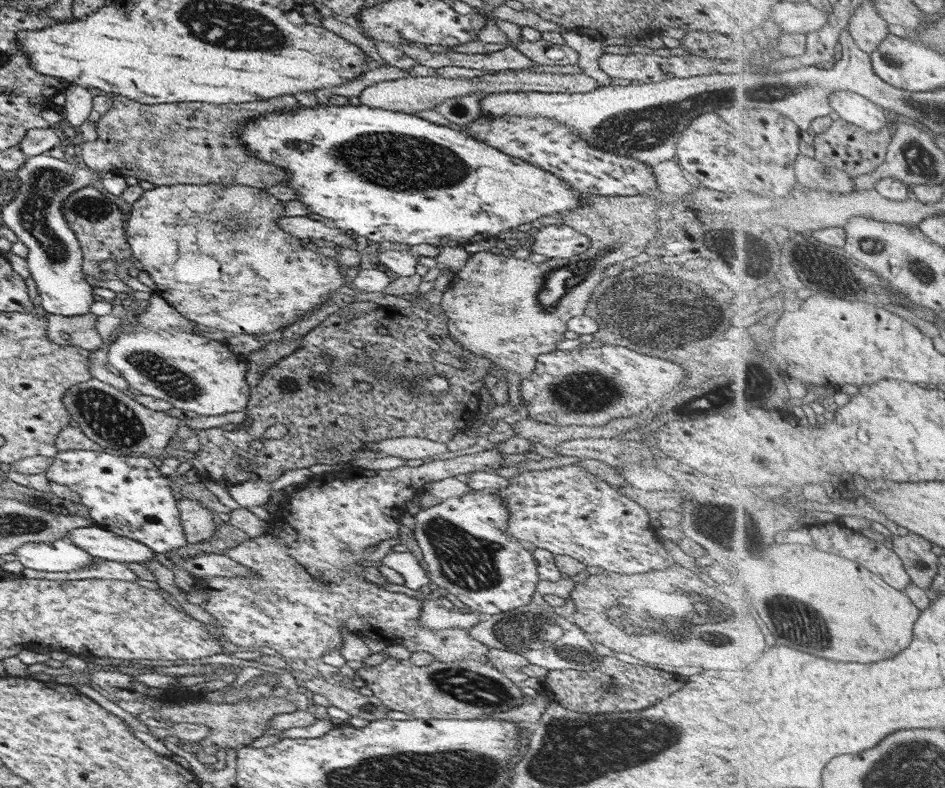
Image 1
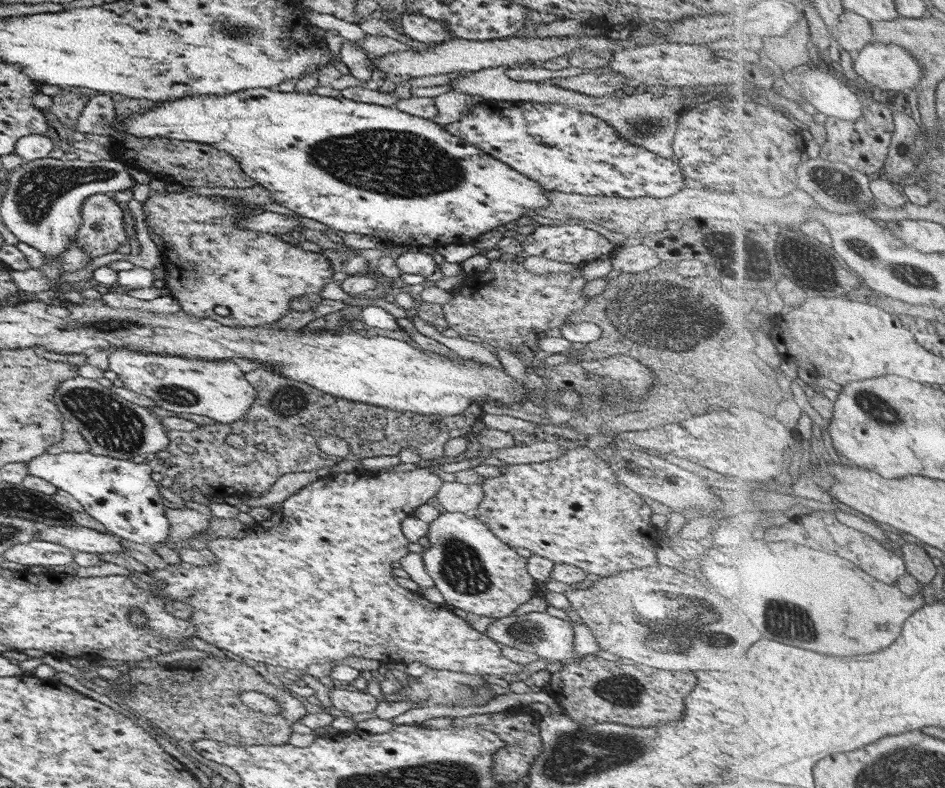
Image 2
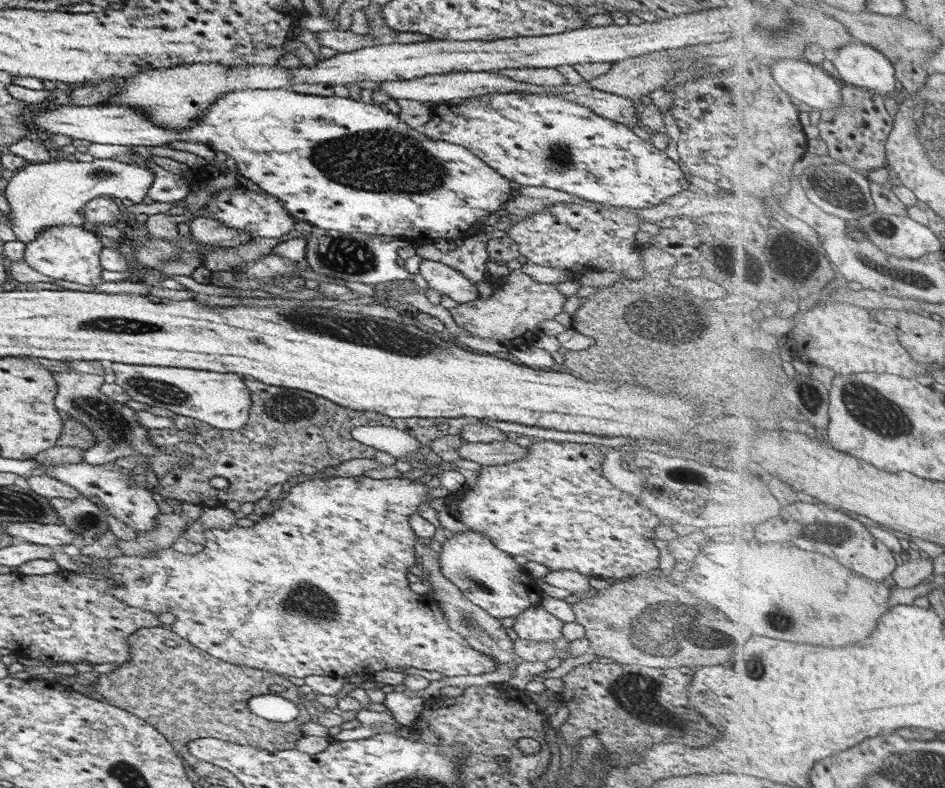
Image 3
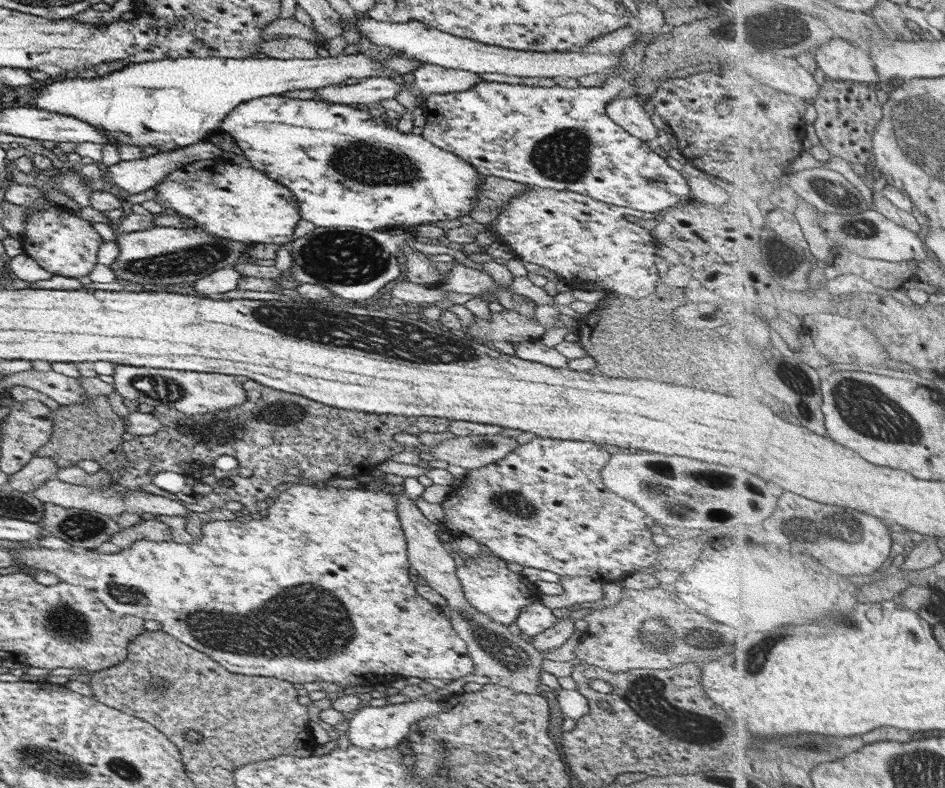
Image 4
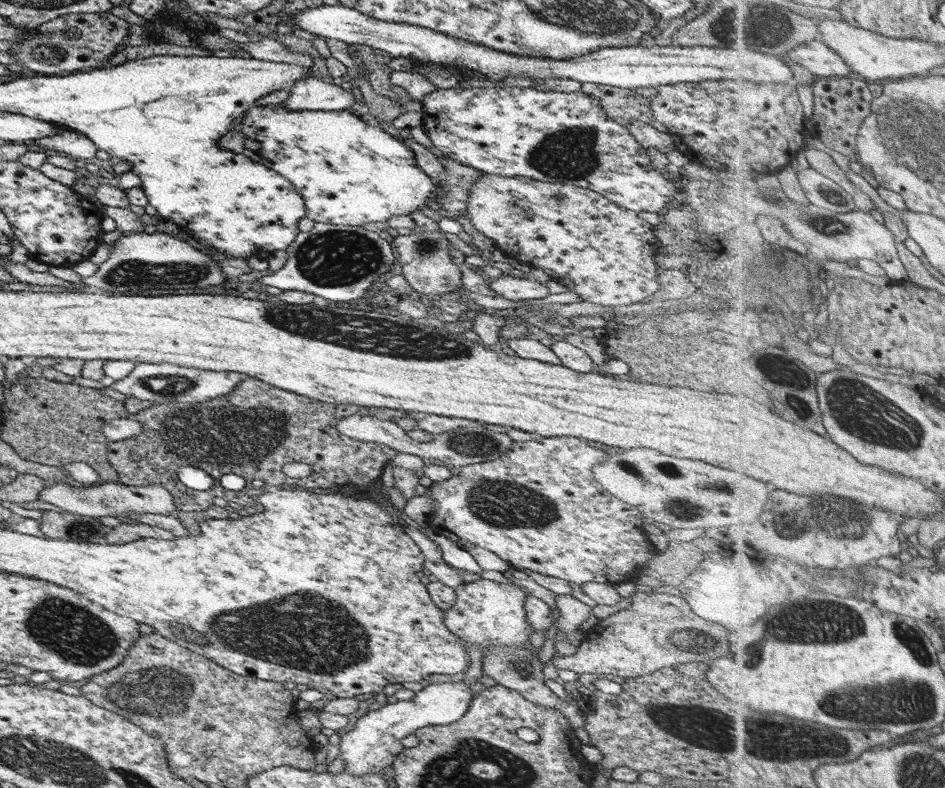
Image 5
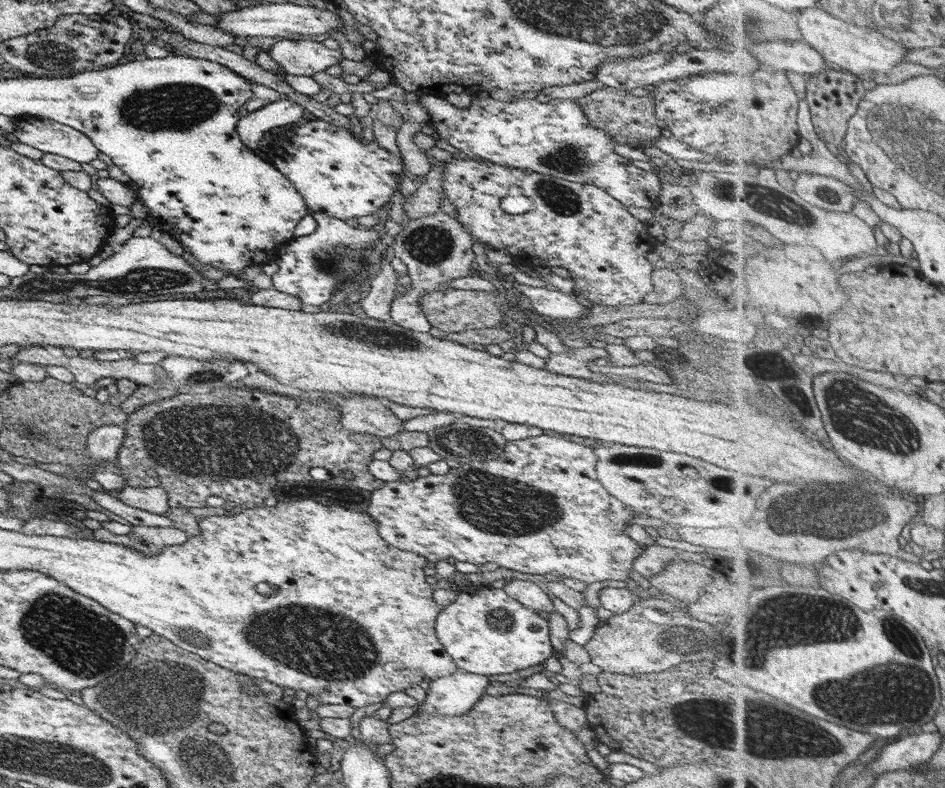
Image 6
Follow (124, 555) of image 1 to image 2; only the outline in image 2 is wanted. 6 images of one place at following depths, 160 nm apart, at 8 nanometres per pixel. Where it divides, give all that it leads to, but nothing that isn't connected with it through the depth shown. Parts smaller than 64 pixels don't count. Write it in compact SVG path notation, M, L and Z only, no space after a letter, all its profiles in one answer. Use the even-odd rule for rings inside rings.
M51 526L36 532L36 539L53 544L60 544L71 551L89 554L111 554L125 552L117 537L110 533L97 532L83 526Z

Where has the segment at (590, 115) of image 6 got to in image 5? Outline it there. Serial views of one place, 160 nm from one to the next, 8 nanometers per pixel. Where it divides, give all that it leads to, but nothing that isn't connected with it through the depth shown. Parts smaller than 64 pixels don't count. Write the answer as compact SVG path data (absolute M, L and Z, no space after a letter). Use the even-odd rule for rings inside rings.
M582 82L580 91L595 97L602 111L625 128L634 120L649 124L651 122L650 99L644 94L636 94L633 89Z

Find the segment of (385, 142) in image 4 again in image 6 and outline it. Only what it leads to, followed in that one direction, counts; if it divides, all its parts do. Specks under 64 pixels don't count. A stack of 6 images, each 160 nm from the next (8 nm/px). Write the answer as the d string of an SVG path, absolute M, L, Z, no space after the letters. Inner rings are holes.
M301 118L295 126L285 128L274 136L277 146L280 142L288 142L288 144L281 144L280 148L274 150L273 156L269 156L270 164L288 178L309 211L322 212L325 216L337 220L367 216L375 214L383 204L390 202L393 192L399 190L399 174L404 170L402 157L385 150L376 141L366 141L347 129L319 118L308 121Z

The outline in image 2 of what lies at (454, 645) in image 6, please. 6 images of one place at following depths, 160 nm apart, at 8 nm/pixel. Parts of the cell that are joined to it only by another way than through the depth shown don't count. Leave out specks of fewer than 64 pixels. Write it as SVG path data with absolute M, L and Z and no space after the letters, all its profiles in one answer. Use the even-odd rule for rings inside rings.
M441 512L432 522L428 523L427 542L429 546L422 550L420 557L427 574L439 590L445 605L459 608L489 618L509 616L519 604L523 604L537 594L537 581L526 571L526 558L507 544L500 542L492 532L472 513Z

